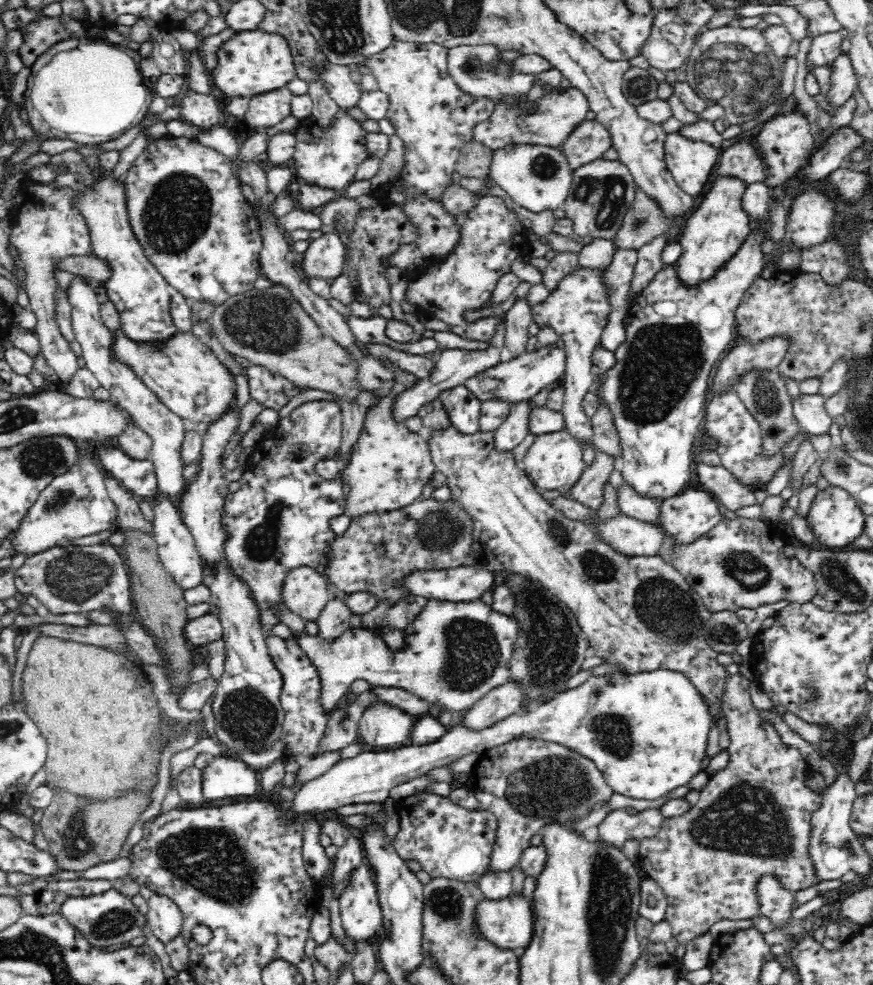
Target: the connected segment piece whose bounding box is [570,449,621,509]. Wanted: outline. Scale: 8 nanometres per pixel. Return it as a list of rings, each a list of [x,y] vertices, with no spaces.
[[[597,449],[592,462],[571,488],[571,498],[588,508],[600,509],[605,501],[605,488],[610,485],[610,477],[620,471],[620,463],[620,455]]]

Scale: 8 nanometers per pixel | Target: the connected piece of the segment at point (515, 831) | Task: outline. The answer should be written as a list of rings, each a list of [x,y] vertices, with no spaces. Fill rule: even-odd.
[[[519,735],[510,742],[502,743],[484,751],[479,763],[469,775],[469,788],[478,800],[479,808],[490,810],[496,815],[498,832],[496,849],[493,850],[491,868],[511,870],[521,862],[522,853],[530,846],[530,840],[550,825],[568,825],[573,820],[586,818],[592,810],[599,809],[615,793],[605,775],[596,763],[580,752],[562,743],[546,738],[534,738],[533,735]]]

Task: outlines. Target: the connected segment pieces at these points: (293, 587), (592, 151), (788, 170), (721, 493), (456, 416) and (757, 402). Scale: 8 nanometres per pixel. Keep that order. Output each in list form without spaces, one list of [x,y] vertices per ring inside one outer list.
[[[306,566],[294,571],[286,578],[284,602],[295,616],[308,621],[317,621],[322,610],[331,600],[330,583],[316,570]]]
[[[586,120],[563,143],[561,149],[568,166],[576,170],[579,166],[600,159],[613,147],[612,135],[600,122]]]
[[[798,113],[789,115],[778,114],[762,126],[761,132],[757,138],[758,147],[764,153],[766,162],[770,165],[771,175],[766,179],[766,184],[776,186],[790,178],[798,166],[806,162],[806,158],[816,148],[815,140],[810,134],[810,125],[807,118]]]
[[[696,459],[694,468],[703,490],[712,494],[713,498],[728,510],[742,510],[756,504],[754,489],[742,486],[742,483],[730,477],[730,472],[721,464],[710,466]]]
[[[465,385],[441,392],[439,397],[448,408],[451,423],[464,434],[478,432],[482,400]]]
[[[754,371],[745,374],[744,380],[737,384],[736,393],[742,404],[748,409],[748,412],[754,420],[760,425],[765,450],[772,452],[783,450],[790,441],[800,437],[803,440],[810,441],[812,448],[819,455],[825,455],[832,447],[832,440],[828,434],[810,434],[803,430],[800,421],[796,418],[794,412],[794,399],[788,393],[786,382],[777,371]]]

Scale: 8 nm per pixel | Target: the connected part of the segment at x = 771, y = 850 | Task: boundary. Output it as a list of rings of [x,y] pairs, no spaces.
[[[741,673],[727,675],[724,679],[720,712],[725,718],[729,738],[729,747],[726,750],[729,758],[727,765],[710,778],[700,791],[700,798],[697,800],[697,803],[692,805],[688,812],[680,816],[664,819],[657,836],[654,836],[652,840],[645,840],[639,843],[639,862],[642,862],[648,878],[654,879],[656,884],[664,891],[667,898],[666,921],[672,927],[673,937],[681,945],[708,932],[712,924],[723,918],[748,920],[748,918],[759,916],[761,912],[758,899],[752,888],[754,888],[758,876],[762,876],[762,874],[775,874],[779,876],[779,879],[788,890],[798,891],[814,885],[814,871],[812,871],[812,863],[810,863],[809,857],[810,823],[812,814],[821,807],[822,800],[820,800],[820,794],[814,793],[814,791],[811,791],[803,784],[803,781],[811,774],[811,770],[808,768],[808,762],[802,758],[800,749],[782,742],[776,730],[760,719],[758,709],[754,707],[750,696],[751,679],[744,677]]]

